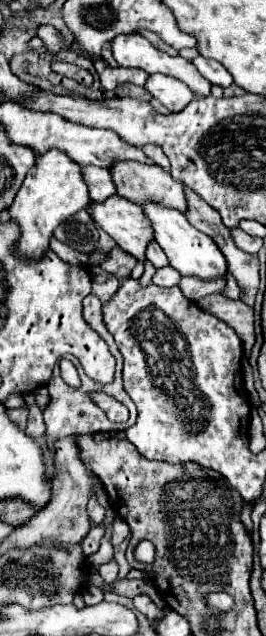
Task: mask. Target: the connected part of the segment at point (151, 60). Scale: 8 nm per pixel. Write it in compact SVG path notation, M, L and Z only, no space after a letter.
M121 34L113 40L113 58L119 66L125 68L141 68L147 74L167 74L181 82L185 82L195 94L209 96L211 94L211 82L207 82L193 62L181 58L181 56L169 56L161 50L157 50L147 38L141 34Z

